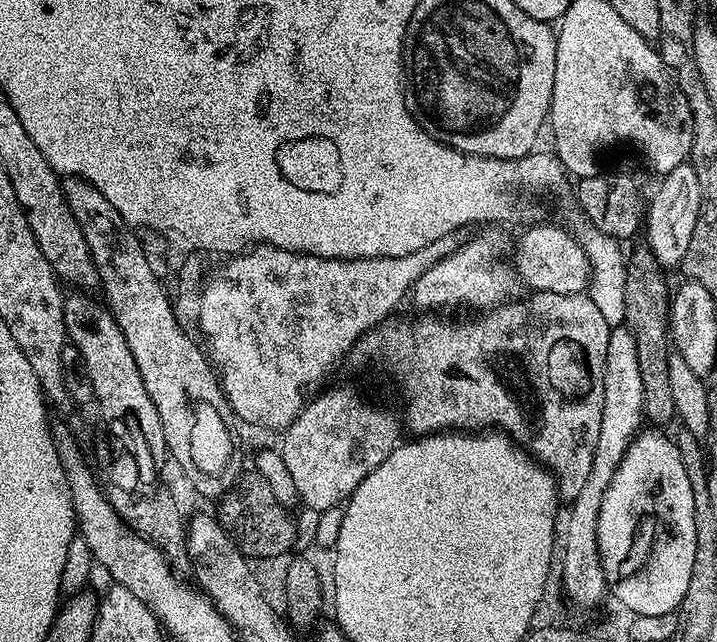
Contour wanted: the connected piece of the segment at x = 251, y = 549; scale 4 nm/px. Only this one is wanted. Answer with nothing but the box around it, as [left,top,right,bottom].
[219,479,296,560]

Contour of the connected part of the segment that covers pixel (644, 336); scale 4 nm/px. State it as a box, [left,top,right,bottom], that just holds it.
[622,246,676,426]

